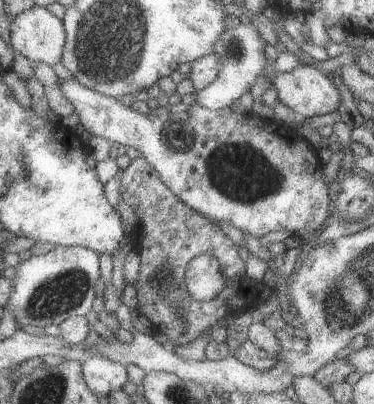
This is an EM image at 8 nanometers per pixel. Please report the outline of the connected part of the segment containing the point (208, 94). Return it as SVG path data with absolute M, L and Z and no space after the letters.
M240 23L237 27L226 29L214 47L214 54L219 58L220 74L210 86L196 92L197 104L210 110L220 110L232 106L238 98L242 98L252 88L257 78L264 73L269 64L265 55L268 43L262 39L260 32L252 25Z

